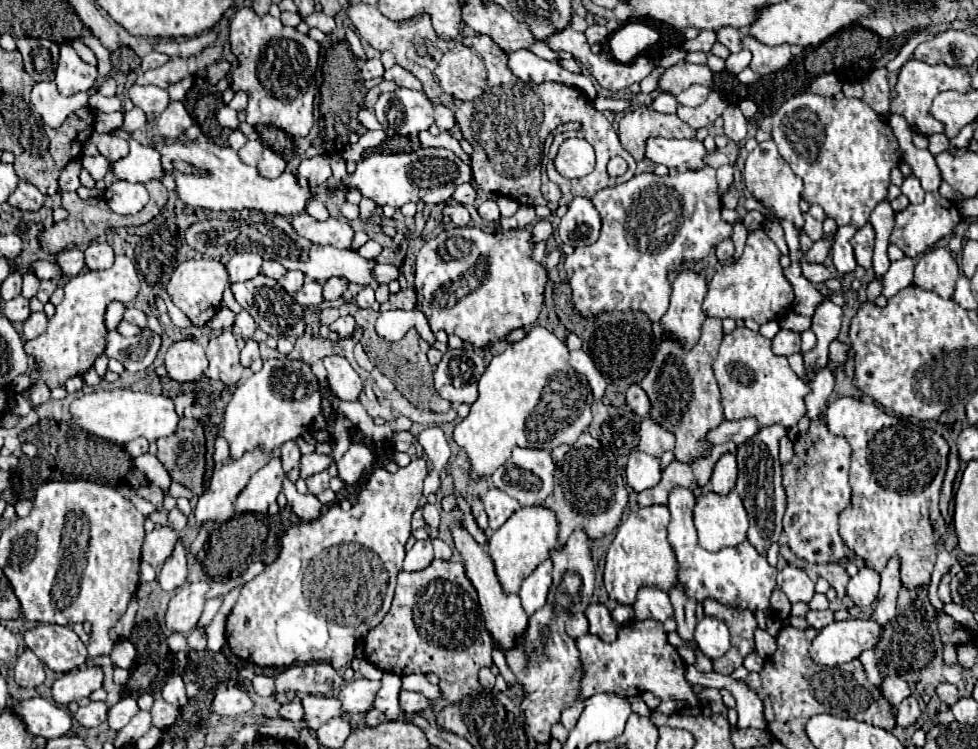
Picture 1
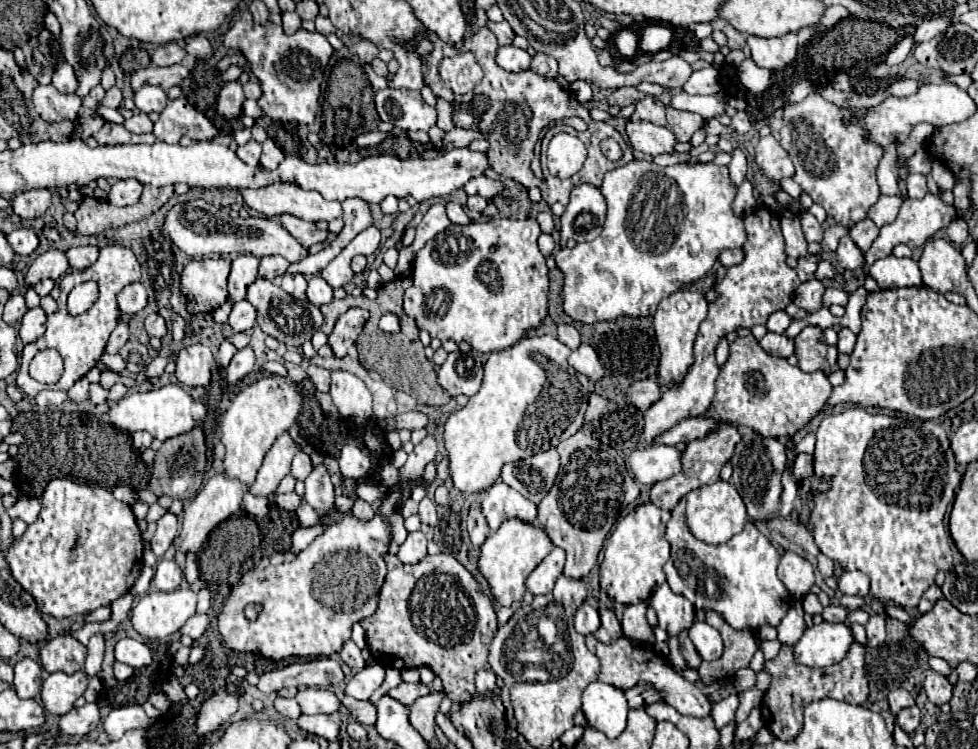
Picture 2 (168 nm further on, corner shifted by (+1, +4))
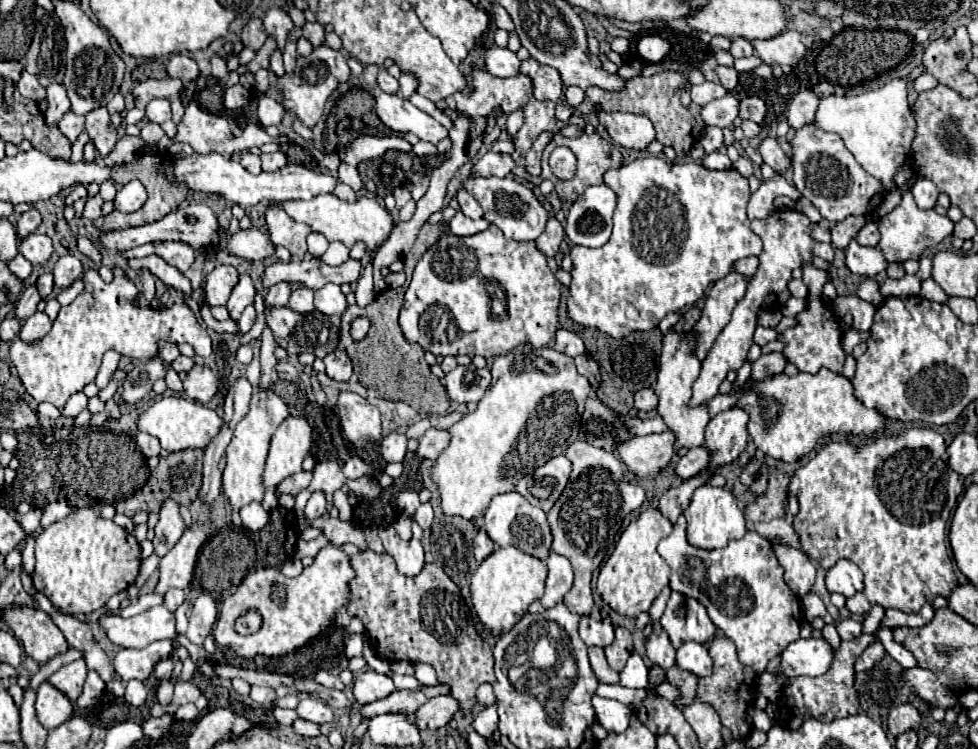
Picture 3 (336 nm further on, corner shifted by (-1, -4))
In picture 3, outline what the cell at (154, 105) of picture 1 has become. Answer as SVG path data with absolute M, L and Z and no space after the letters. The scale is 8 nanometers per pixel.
M154 99L152 103L148 103L146 107L146 117L152 123L164 123L168 119L172 119L172 111L170 111L170 101L166 99Z

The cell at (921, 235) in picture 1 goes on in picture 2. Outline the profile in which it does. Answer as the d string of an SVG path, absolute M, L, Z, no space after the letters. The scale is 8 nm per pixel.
M932 193L932 199L922 199L922 201L914 201L914 199L906 199L900 207L900 213L896 217L894 223L890 225L884 225L880 229L880 235L876 237L876 241L872 243L872 247L868 249L868 253L864 255L866 257L866 263L872 265L876 259L882 259L886 255L892 253L892 247L898 245L898 243L904 243L908 245L910 249L916 249L916 247L922 247L938 229L942 227L948 227L950 221L954 221L958 217L954 205L948 205L942 201L940 195L934 195Z

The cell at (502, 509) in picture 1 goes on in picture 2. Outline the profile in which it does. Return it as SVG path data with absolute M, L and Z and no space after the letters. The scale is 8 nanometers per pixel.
M496 481L482 499L482 513L490 525L490 529L498 529L502 521L510 517L534 521L536 519L536 505L522 497L518 491L508 487L502 481Z

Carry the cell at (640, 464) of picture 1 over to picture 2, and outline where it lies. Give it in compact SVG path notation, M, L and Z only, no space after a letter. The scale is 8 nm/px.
M668 445L634 449L630 455L630 471L638 483L654 485L680 471L680 451Z

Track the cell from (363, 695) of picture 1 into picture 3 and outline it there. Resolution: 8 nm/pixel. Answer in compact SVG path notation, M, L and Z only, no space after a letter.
M372 669L360 673L354 679L354 697L356 697L356 701L360 705L372 703L372 701L378 701L378 699L384 699L392 691L396 691L394 681L388 675L380 675L380 673L372 671Z

